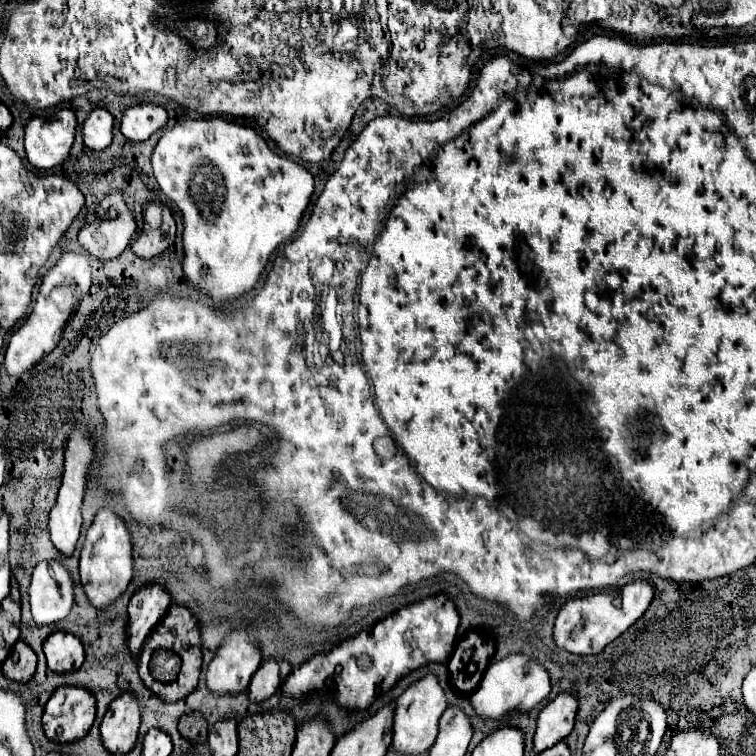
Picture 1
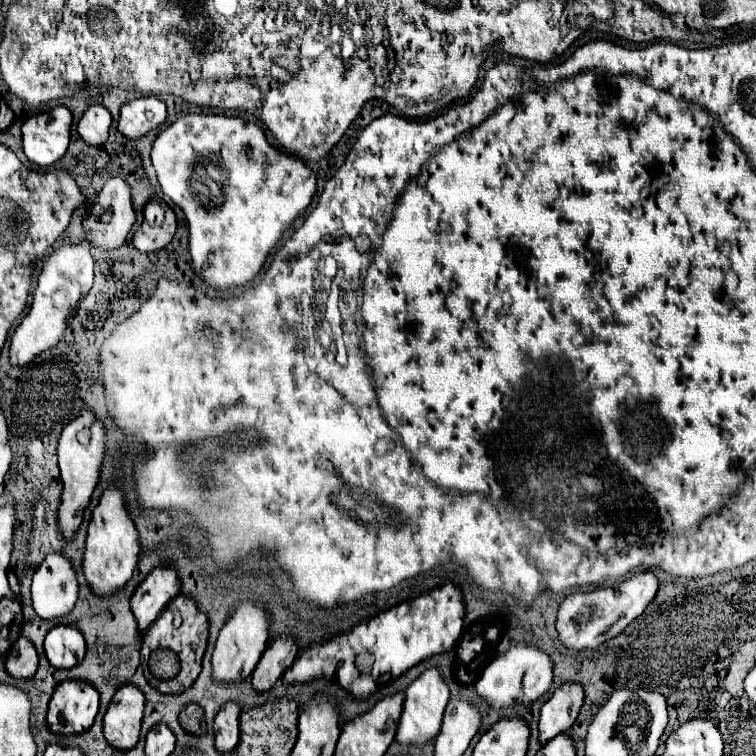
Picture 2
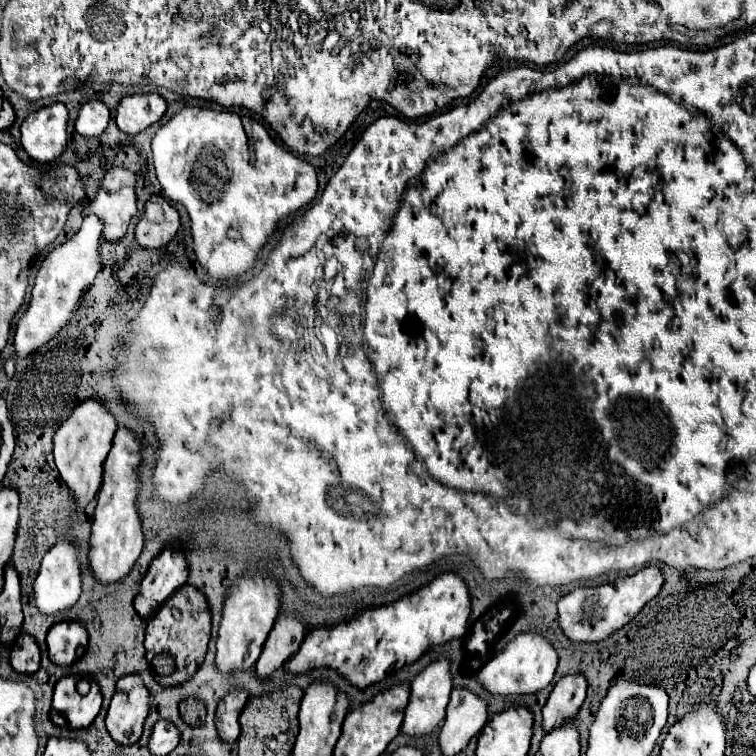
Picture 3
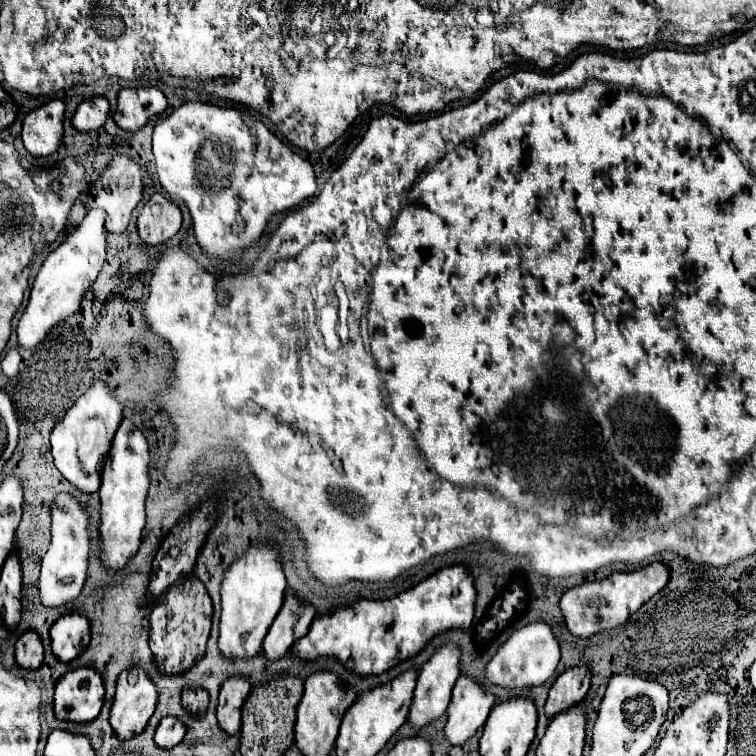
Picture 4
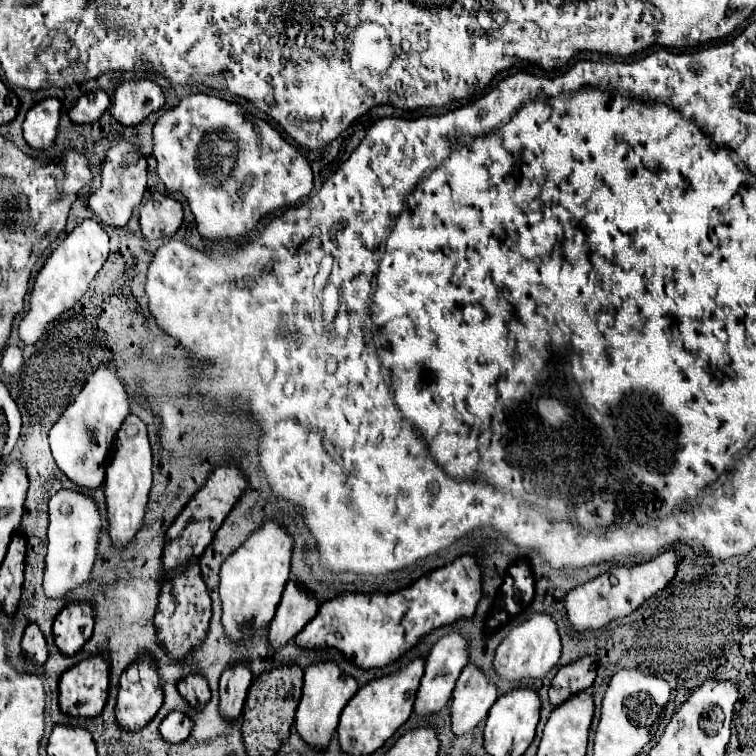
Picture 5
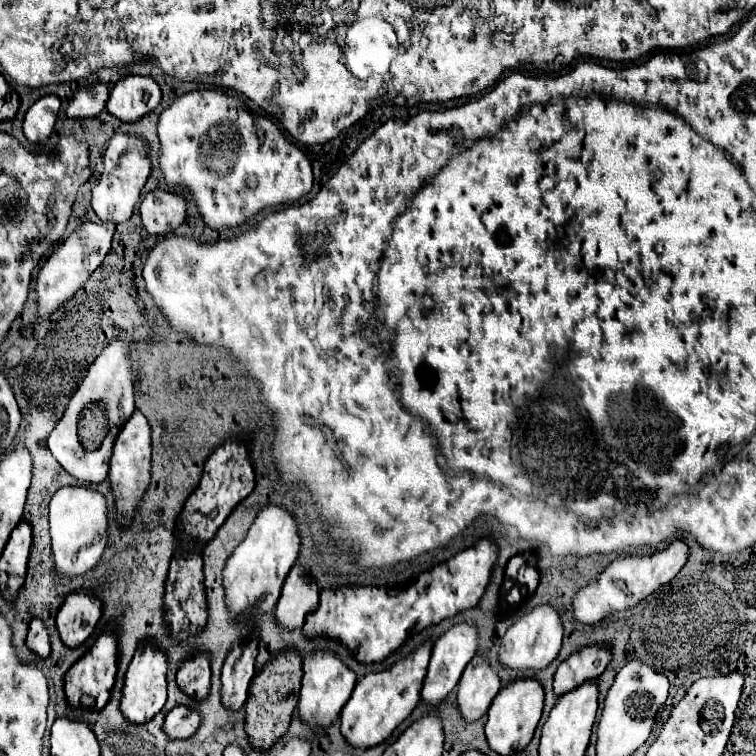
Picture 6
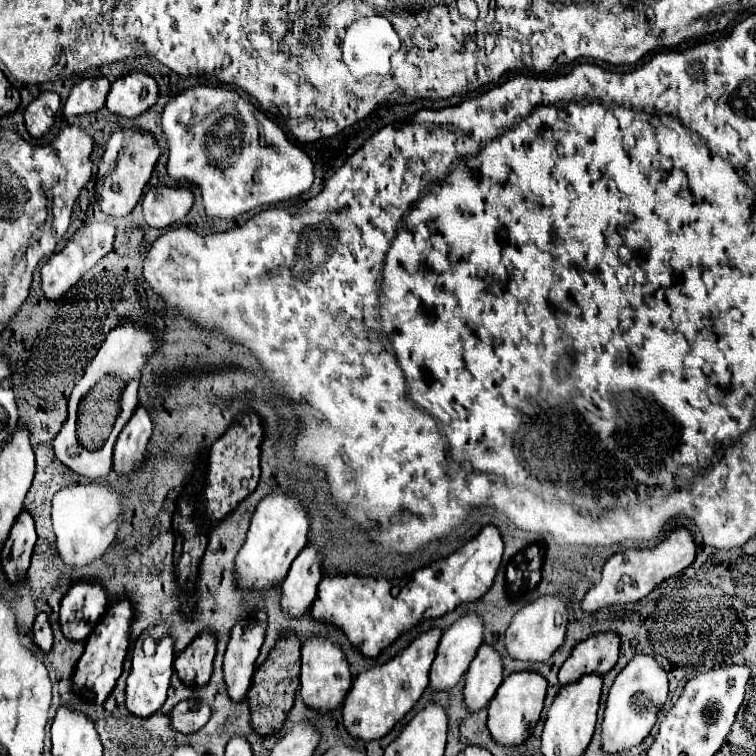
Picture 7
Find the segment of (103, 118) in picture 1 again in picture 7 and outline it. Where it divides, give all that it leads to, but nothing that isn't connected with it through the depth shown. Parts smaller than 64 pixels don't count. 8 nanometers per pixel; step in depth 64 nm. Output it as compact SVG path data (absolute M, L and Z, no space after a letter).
M104 76L78 80L72 86L70 96L64 104L64 114L78 116L78 114L88 114L88 112L98 112L106 102L108 88L110 88L110 82Z

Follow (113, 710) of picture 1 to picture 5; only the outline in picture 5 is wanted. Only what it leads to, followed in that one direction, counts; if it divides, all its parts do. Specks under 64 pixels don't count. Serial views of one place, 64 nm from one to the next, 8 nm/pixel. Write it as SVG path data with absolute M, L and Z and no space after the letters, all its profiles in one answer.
M156 660L132 662L120 678L116 718L126 730L148 724L164 704L164 690Z

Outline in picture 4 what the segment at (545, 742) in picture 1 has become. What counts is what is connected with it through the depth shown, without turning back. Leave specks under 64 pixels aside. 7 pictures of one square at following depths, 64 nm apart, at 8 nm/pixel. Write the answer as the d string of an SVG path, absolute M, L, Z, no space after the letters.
M586 664L568 668L566 672L562 672L554 680L548 700L546 700L548 718L552 718L554 714L568 710L568 706L574 706L580 700L584 700L588 688L590 688L590 680L592 680L592 672Z

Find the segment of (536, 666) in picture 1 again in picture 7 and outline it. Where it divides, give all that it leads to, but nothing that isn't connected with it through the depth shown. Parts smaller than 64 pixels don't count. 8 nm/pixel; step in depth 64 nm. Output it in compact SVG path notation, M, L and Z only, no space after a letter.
M544 594L516 612L506 630L506 650L516 660L546 662L554 654L554 650L564 642L566 626L568 626L566 600L560 594Z

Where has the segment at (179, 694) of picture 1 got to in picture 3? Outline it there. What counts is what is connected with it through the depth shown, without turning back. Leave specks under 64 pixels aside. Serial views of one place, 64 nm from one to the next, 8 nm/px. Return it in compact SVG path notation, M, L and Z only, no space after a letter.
M190 584L178 588L150 618L146 628L146 658L152 660L158 654L170 654L174 658L174 672L156 678L164 686L186 682L206 656L206 644L210 640L210 606L206 596Z

